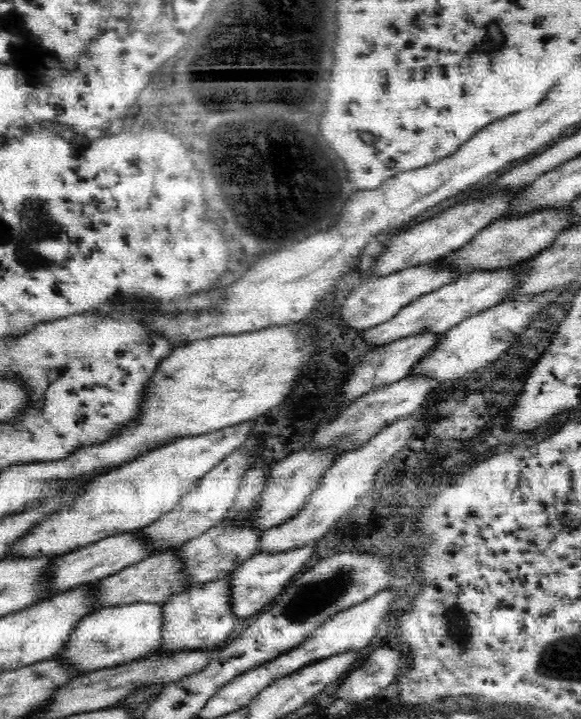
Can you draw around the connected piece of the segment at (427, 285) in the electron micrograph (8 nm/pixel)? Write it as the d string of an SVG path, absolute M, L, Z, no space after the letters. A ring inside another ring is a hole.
M438 258L434 262L426 262L426 265L399 271L395 274L383 278L370 278L363 284L358 283L357 287L341 302L341 319L346 323L346 327L358 330L366 330L390 320L396 316L409 302L416 300L422 294L428 294L442 286L456 280L458 271L452 271L450 267L446 269L443 258Z

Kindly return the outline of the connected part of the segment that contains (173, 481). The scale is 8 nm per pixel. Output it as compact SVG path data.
M253 420L240 422L234 426L226 426L216 432L208 434L198 434L198 436L186 436L167 444L166 446L154 449L129 463L122 465L118 469L108 470L85 486L85 492L65 509L52 513L49 517L42 519L34 525L23 537L20 537L7 554L11 558L40 558L40 556L59 556L65 555L76 548L88 546L108 538L112 534L128 532L130 530L141 529L142 527L157 521L163 514L170 512L178 501L186 493L196 488L202 476L209 473L217 464L224 460L224 457L239 449L249 438Z

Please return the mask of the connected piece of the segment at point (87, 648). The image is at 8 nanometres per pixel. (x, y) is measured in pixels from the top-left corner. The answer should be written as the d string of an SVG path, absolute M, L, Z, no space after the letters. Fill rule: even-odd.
M136 602L136 604L106 606L106 608L98 610L98 612L94 611L80 620L73 628L73 631L67 638L64 650L54 656L54 659L63 660L74 671L84 675L146 657L148 654L156 652L161 645L162 609L163 605L155 602Z

